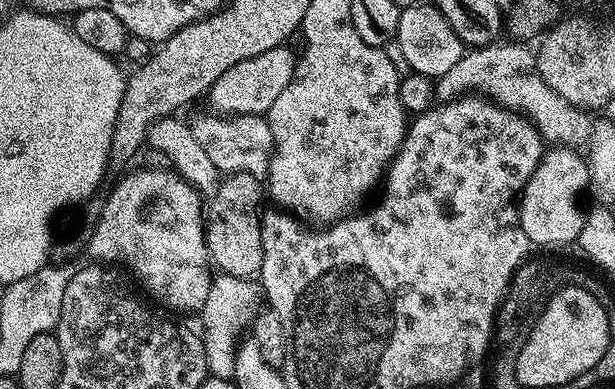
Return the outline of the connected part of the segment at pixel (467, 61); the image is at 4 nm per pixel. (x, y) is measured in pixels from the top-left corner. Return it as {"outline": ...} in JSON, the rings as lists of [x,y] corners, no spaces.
{"outline":[[[516,40],[504,41],[497,41],[491,46],[478,46],[469,49],[463,54],[458,60],[458,64],[454,64],[454,68],[450,68],[450,72],[446,72],[441,78],[435,79],[434,85],[437,99],[440,102],[451,102],[452,99],[459,98],[465,94],[479,92],[481,95],[491,98],[499,106],[504,106],[507,110],[514,110],[523,114],[525,118],[533,122],[545,143],[555,144],[560,148],[583,147],[592,134],[594,123],[589,111],[582,110],[579,106],[562,100],[562,96],[558,96],[558,92],[554,92],[554,88],[550,88],[550,84],[546,84],[546,80],[542,80],[542,76],[536,71],[535,53],[531,49],[528,51],[524,47],[527,45],[521,44]]]}

